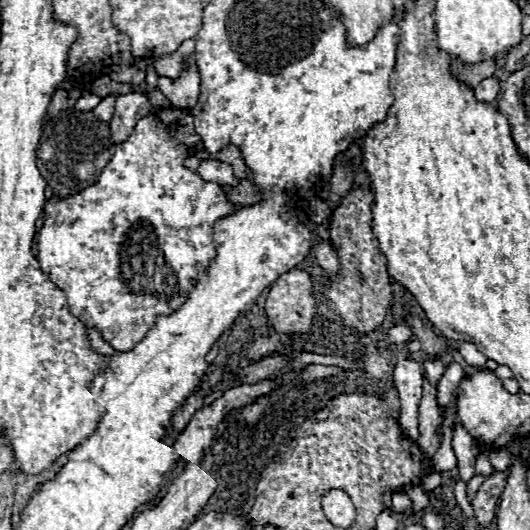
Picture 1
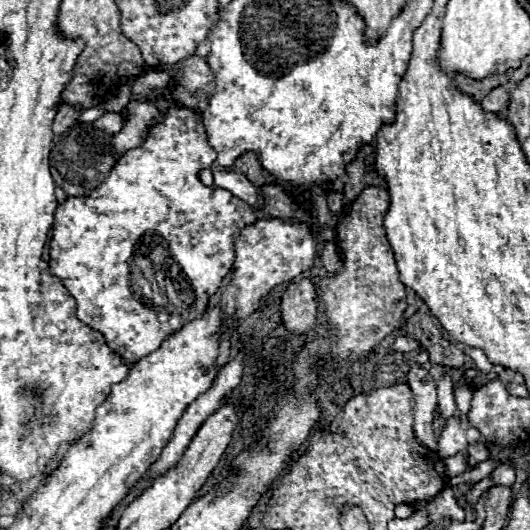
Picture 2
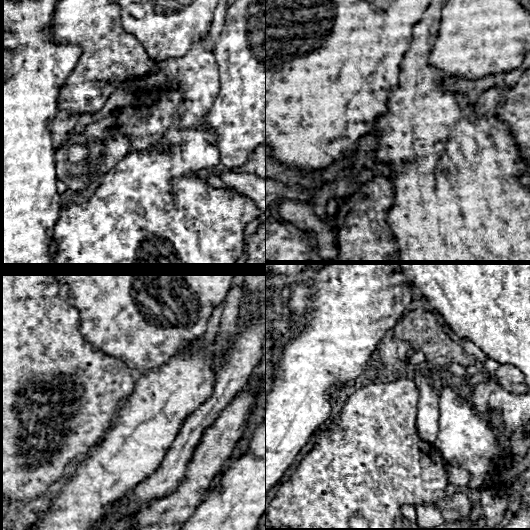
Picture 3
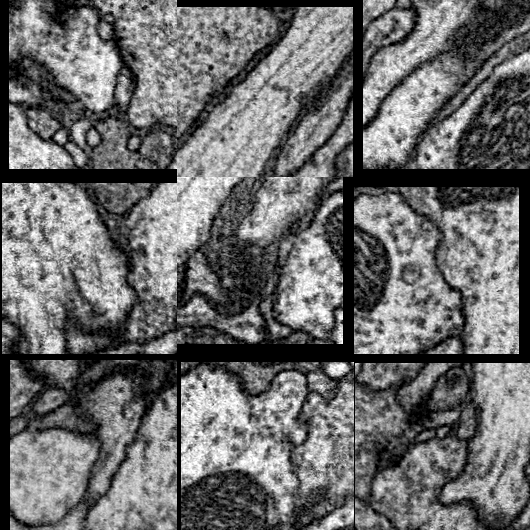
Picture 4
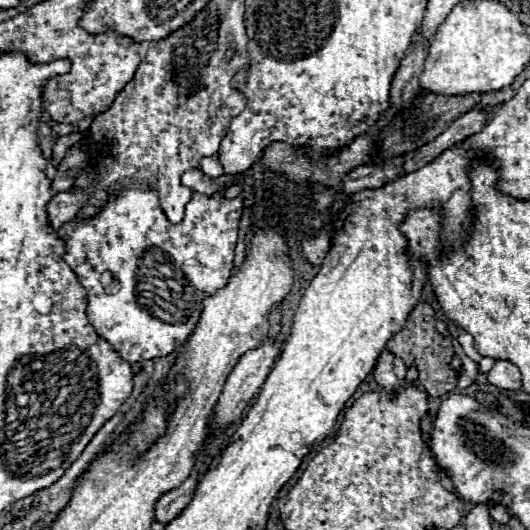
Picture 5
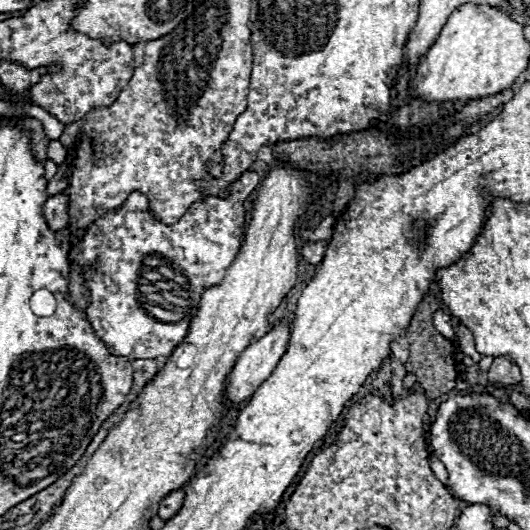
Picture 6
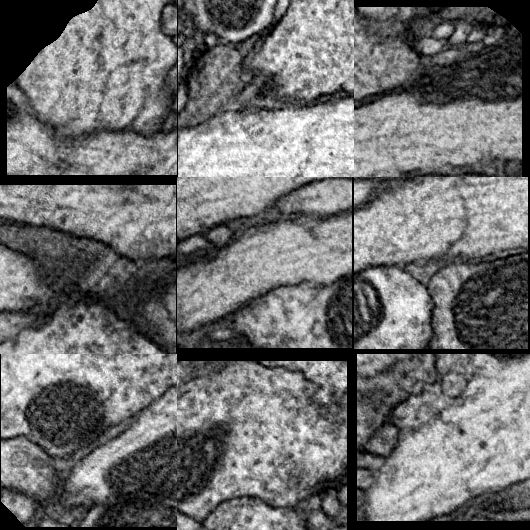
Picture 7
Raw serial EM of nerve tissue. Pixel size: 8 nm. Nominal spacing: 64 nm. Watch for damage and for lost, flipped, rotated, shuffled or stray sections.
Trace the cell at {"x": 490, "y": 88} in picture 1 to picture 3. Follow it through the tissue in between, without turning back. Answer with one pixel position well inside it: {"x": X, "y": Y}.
{"x": 488, "y": 103}

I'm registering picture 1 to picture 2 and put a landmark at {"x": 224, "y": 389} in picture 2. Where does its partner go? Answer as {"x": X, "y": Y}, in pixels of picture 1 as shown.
{"x": 213, "y": 382}

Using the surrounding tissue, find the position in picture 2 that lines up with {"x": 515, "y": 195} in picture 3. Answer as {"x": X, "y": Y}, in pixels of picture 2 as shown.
{"x": 515, "y": 200}

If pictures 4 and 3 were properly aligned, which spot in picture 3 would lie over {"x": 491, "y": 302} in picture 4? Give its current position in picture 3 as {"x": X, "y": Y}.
{"x": 29, "y": 257}

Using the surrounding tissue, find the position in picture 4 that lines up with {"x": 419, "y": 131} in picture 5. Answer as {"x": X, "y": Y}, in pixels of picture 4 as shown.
{"x": 110, "y": 391}

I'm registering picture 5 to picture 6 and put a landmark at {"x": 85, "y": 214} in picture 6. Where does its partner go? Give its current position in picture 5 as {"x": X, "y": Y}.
{"x": 85, "y": 214}

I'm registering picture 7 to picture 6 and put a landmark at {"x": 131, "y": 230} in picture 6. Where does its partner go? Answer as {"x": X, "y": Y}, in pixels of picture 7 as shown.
{"x": 330, "y": 391}

